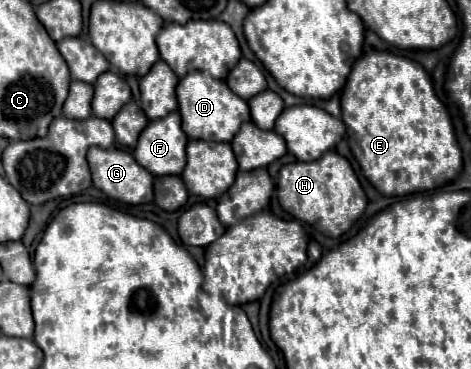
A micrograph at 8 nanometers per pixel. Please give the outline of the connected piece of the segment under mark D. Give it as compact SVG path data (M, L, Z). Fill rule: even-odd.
M191 72L177 84L177 100L179 112L183 118L183 130L193 140L207 142L231 142L231 138L239 132L243 122L249 122L249 106L243 98L233 94L223 80L211 78L203 72Z

